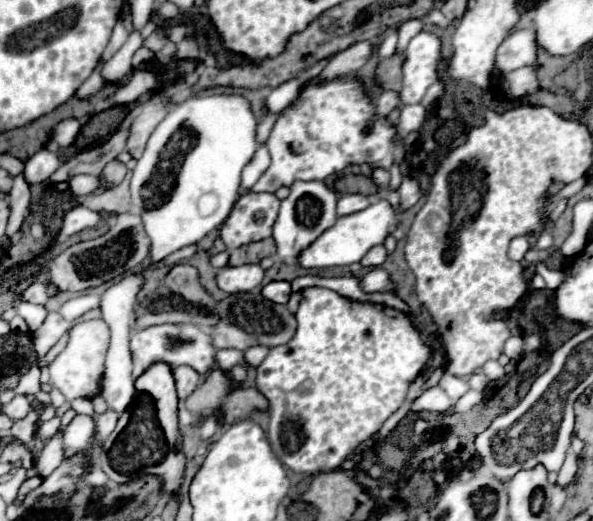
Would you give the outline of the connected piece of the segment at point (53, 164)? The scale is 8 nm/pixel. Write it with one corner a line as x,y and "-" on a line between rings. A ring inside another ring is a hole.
43,149
25,162
23,174
29,185
43,183
49,181
49,177
59,169
59,165
61,165
59,157

